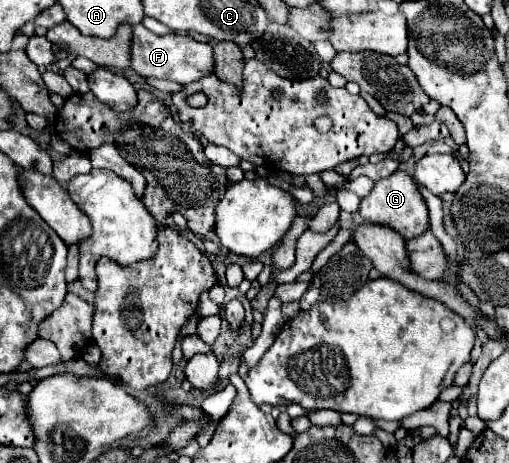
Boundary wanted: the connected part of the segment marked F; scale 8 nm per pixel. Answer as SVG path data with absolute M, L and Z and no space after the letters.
M142 24L134 26L132 36L132 68L144 78L166 78L178 84L190 84L202 76L214 74L214 50L208 42L196 42L184 34L166 34L156 36L146 30Z

